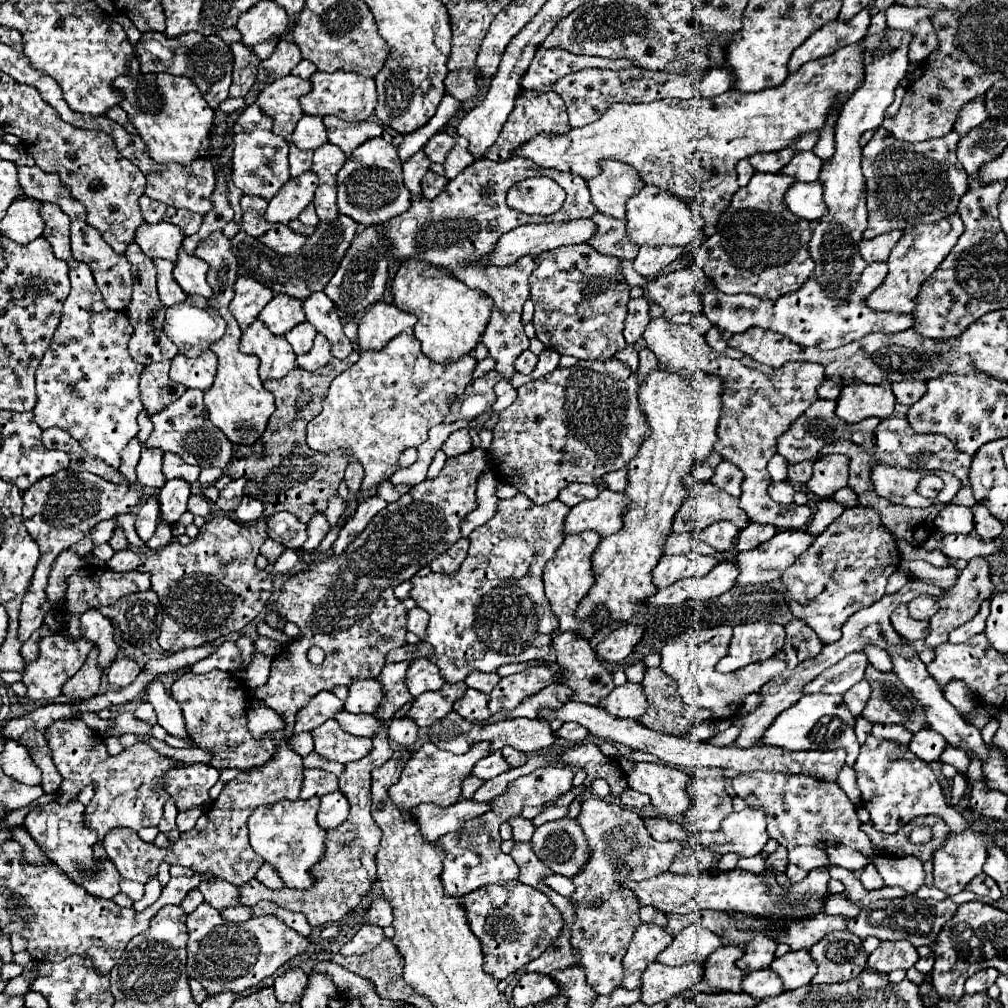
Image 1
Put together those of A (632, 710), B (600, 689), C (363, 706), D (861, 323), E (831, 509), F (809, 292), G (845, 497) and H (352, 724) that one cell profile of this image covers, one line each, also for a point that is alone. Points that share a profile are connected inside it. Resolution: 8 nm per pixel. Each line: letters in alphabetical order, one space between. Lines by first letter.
A
B
C
D F
E
G
H

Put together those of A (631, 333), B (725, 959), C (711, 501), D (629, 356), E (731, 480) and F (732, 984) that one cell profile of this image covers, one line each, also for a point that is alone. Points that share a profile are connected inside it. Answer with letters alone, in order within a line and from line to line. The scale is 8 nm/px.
A
B F
C
D
E

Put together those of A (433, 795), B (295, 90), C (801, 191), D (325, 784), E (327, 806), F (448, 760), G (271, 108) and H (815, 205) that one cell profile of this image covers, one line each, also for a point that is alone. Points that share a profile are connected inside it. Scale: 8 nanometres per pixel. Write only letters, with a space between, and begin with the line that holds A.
A F
B G
C H
D
E

